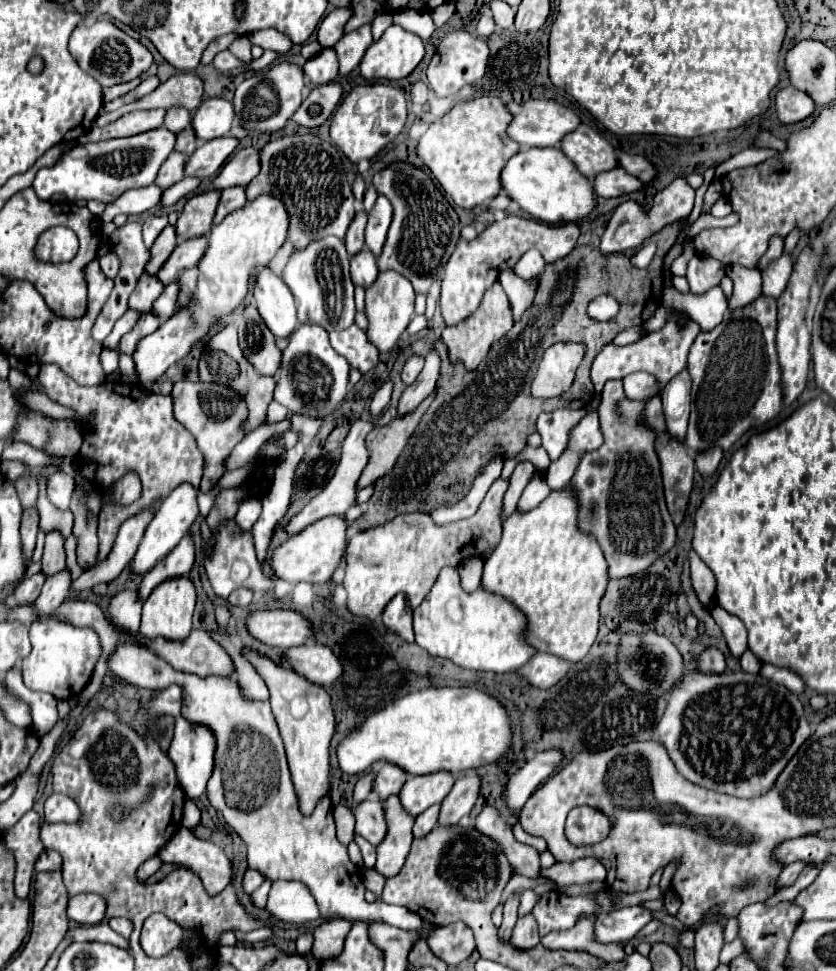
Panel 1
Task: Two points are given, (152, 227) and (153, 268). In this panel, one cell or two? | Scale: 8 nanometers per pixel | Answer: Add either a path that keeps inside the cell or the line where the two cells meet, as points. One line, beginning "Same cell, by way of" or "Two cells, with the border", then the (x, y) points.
Two cells, with the border (150, 249), (154, 246), (155, 240), (159, 237), (159, 234), (162, 234), (163, 228), (165, 228), (165, 226), (168, 225)

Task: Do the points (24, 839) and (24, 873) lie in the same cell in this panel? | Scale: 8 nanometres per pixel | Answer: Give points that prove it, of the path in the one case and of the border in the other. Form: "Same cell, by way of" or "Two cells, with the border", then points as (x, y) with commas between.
Same cell, by way of (26, 874)

